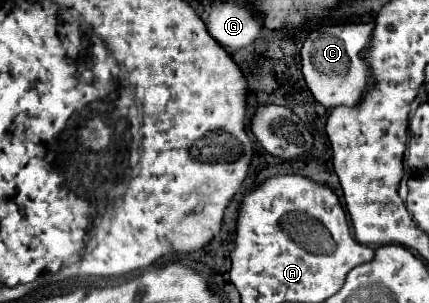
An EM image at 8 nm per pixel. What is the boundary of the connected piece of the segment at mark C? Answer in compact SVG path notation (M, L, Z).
M332 25L318 27L308 33L302 45L302 73L314 99L326 109L332 107L356 107L364 99L364 91L372 85L372 71L364 59L364 51L370 47L374 25Z

